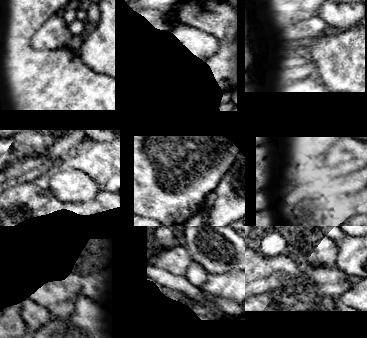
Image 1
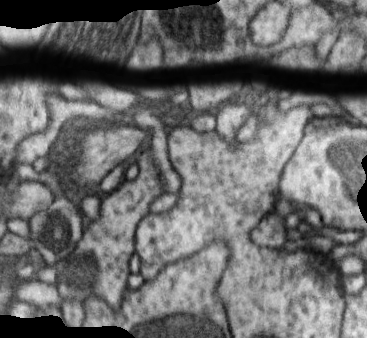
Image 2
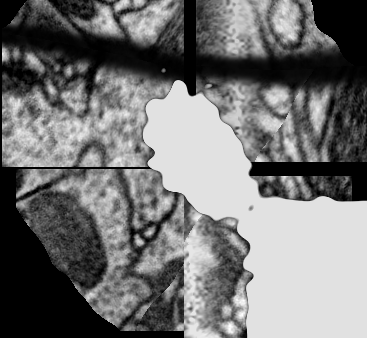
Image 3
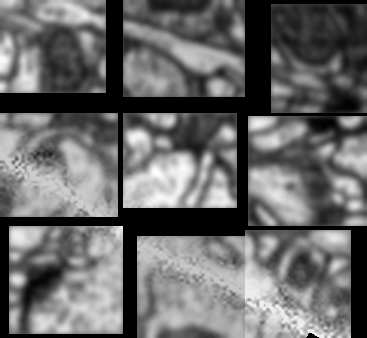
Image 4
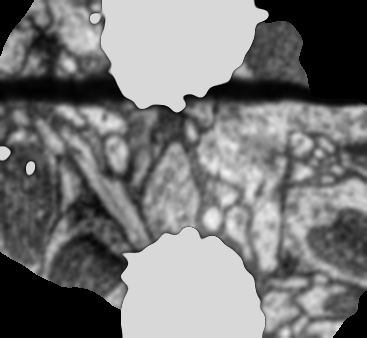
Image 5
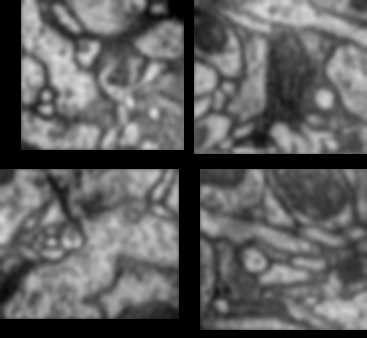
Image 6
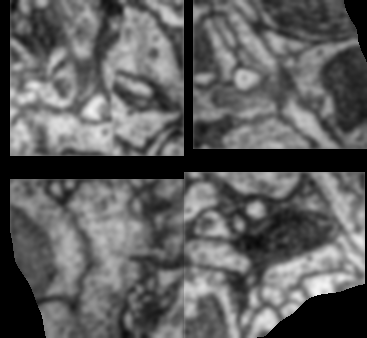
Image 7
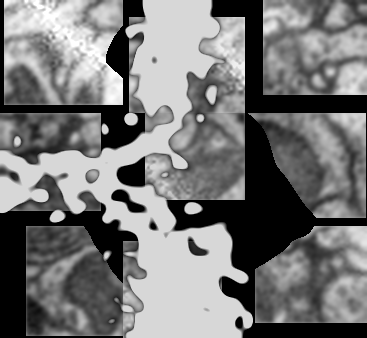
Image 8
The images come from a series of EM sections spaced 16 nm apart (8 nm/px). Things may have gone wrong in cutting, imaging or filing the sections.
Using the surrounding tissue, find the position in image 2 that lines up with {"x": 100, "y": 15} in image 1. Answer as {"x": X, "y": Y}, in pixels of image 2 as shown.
{"x": 319, "y": 213}

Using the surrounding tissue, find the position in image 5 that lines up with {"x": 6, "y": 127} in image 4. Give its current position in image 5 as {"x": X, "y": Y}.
{"x": 304, "y": 312}

